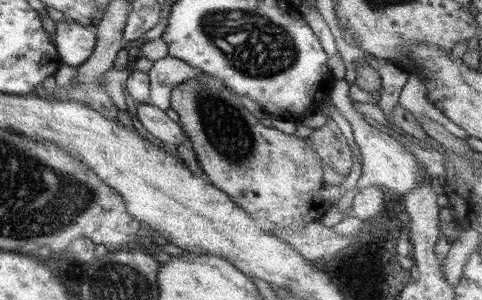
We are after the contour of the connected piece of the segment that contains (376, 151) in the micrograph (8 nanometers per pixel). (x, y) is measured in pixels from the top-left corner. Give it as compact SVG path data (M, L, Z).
M345 78L336 79L329 97L333 105L350 124L352 133L354 134L354 142L362 155L362 176L358 180L358 184L356 184L356 190L369 187L384 187L386 191L407 195L414 188L422 186L422 184L430 184L430 188L432 188L431 179L424 179L419 174L417 159L409 151L406 151L402 147L402 144L388 134L380 132L378 128L374 128L374 126L370 126L370 124L365 122L362 114L359 114L352 105L353 101L349 97L349 89L350 86Z

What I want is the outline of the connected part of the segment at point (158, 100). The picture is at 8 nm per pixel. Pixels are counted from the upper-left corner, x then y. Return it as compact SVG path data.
M165 56L153 61L153 66L147 73L151 92L150 104L166 111L171 108L171 92L174 86L185 80L196 78L203 72L190 66L184 60Z

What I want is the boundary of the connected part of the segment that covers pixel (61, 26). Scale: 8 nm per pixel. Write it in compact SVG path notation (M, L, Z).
M70 18L55 22L53 39L63 64L79 67L92 54L96 44L95 29L72 22Z

